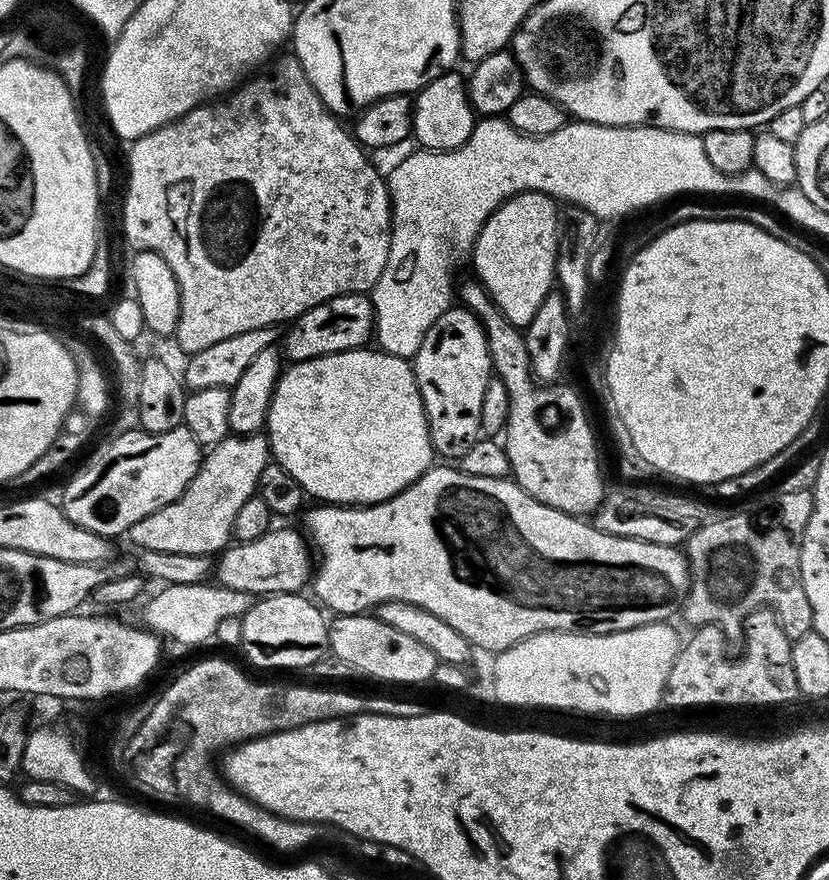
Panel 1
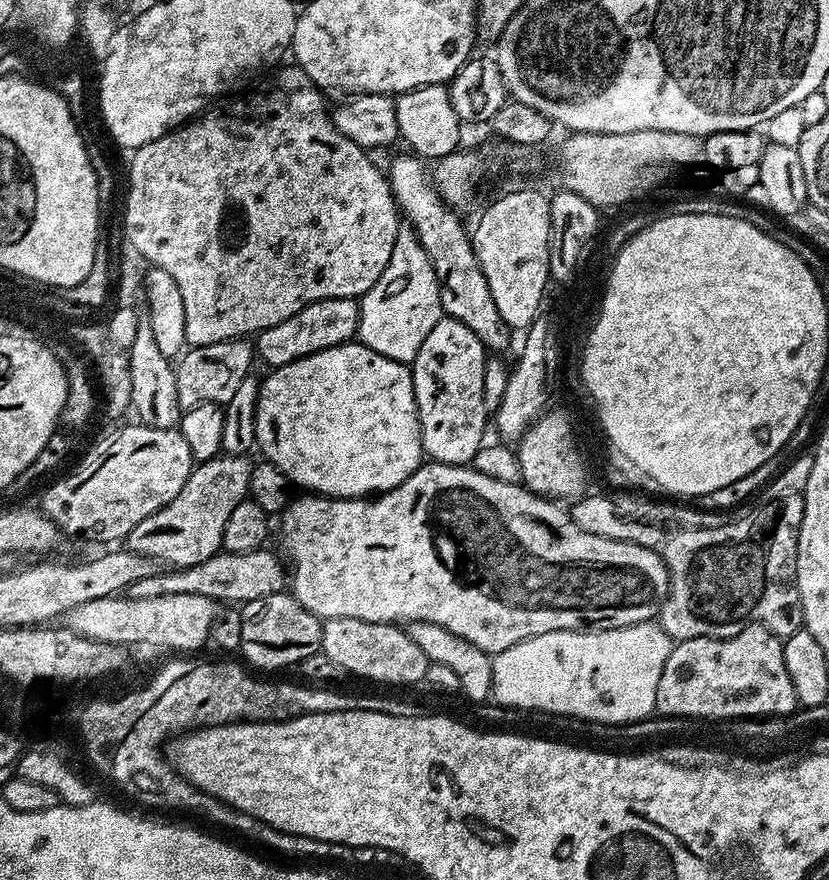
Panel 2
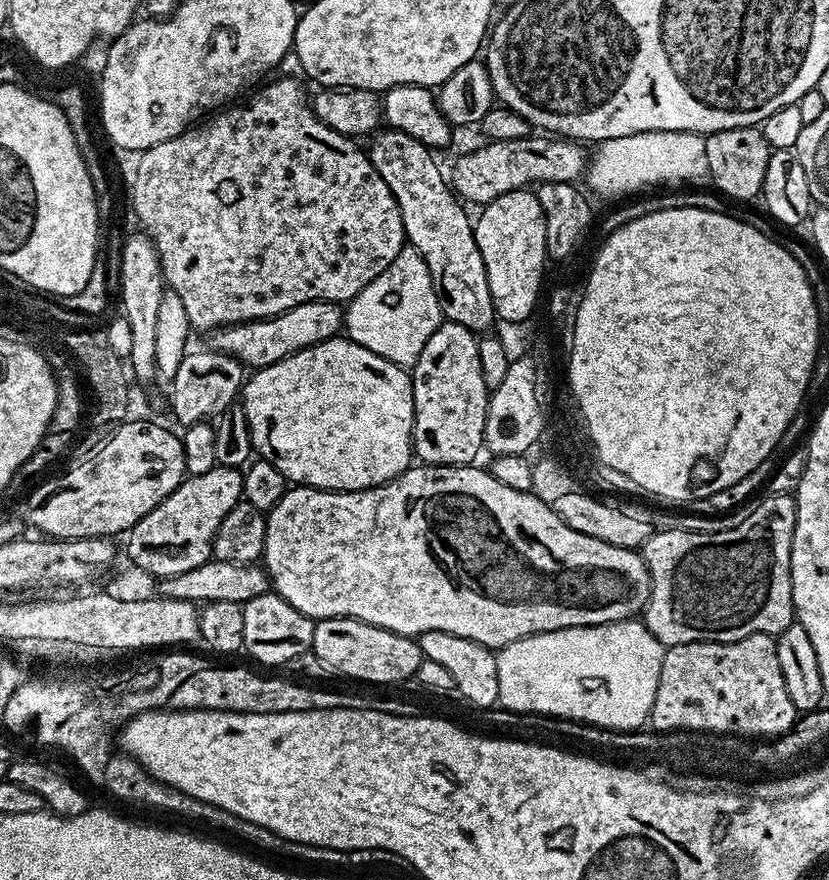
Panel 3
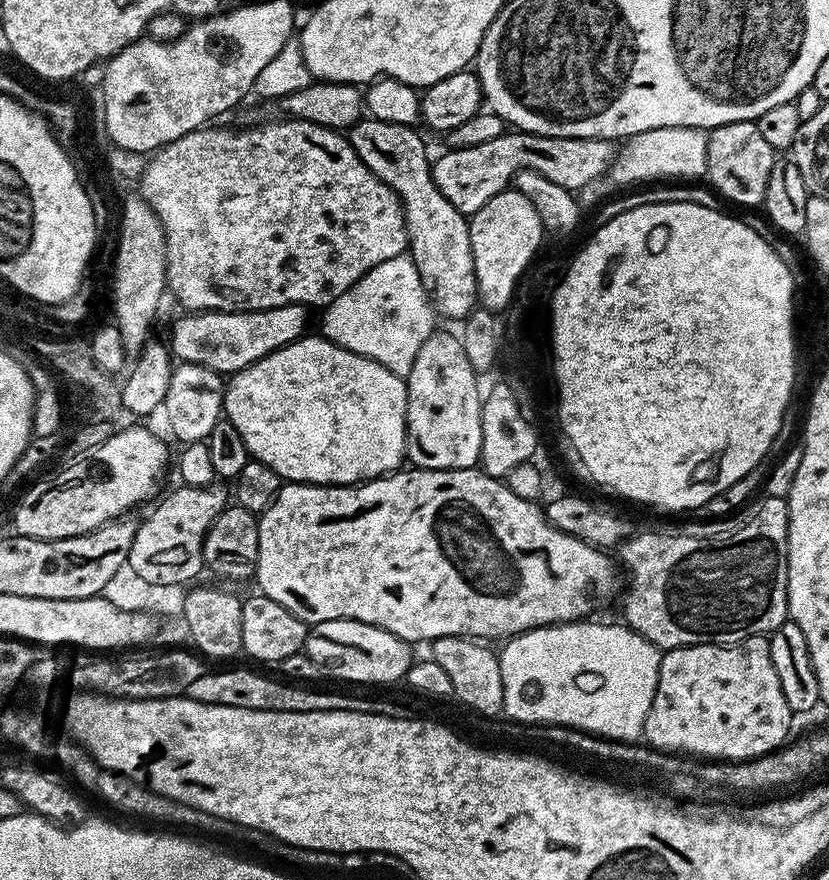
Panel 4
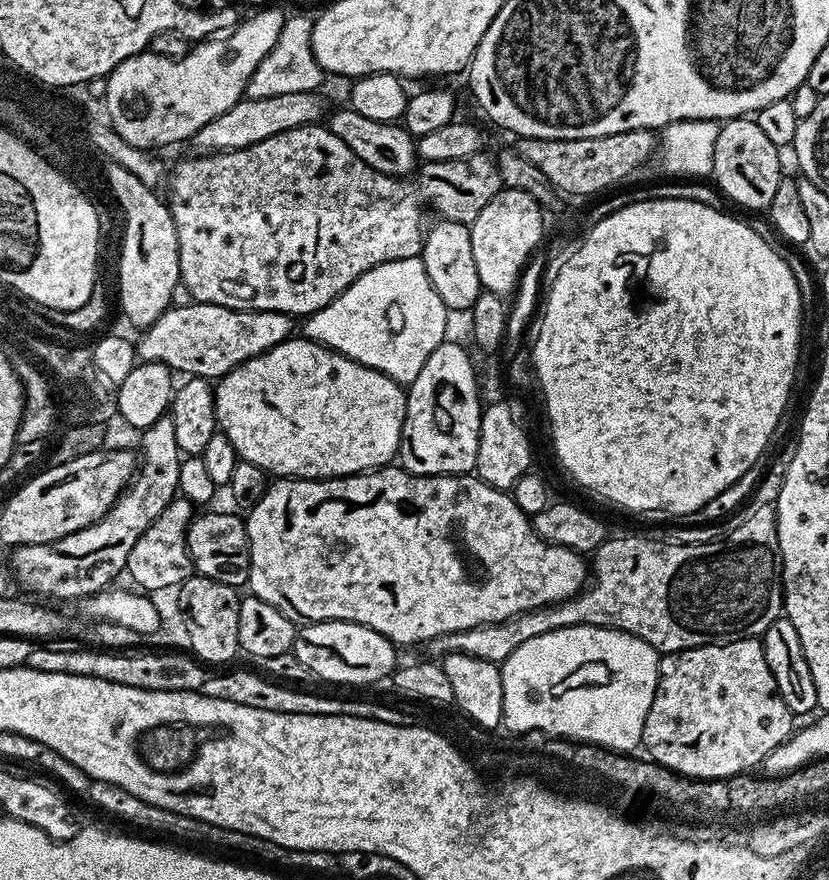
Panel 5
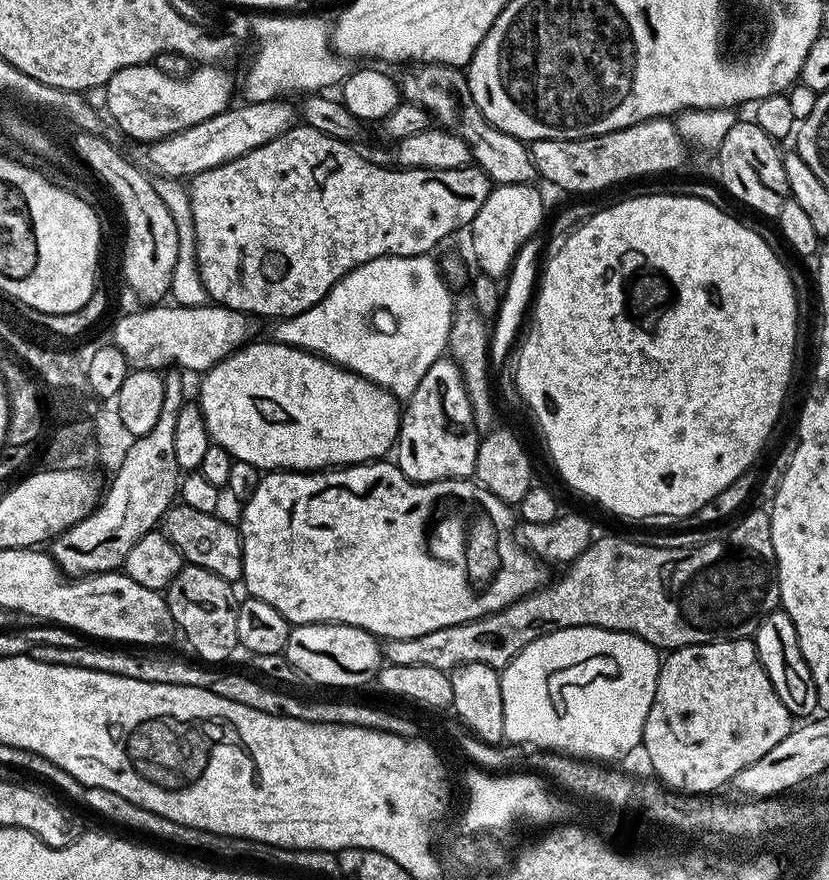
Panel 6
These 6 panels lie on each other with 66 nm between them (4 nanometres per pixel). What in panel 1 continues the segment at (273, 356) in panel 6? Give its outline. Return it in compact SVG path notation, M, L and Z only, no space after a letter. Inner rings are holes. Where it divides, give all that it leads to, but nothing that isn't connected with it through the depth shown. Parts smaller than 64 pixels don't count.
M383 350L368 352L335 352L319 360L297 360L291 366L285 367L278 378L276 388L272 391L272 401L268 407L268 423L266 435L271 455L275 463L281 464L303 486L309 497L317 496L317 501L337 506L367 506L380 504L390 496L396 496L403 488L417 480L421 472L427 472L430 467L430 441L428 438L428 419L426 410L420 402L420 391L414 383L414 372L411 367L404 368L405 361L400 358L390 358Z

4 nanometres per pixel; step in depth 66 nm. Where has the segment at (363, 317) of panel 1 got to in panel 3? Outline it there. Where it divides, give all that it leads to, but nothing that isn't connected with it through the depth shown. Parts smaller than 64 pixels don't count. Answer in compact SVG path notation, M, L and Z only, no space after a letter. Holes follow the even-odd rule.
M311 300L302 302L302 306L294 306L277 316L271 316L265 320L247 320L244 324L229 324L226 328L217 328L211 333L211 351L221 352L239 360L249 369L269 368L274 362L282 362L290 354L303 352L315 344L326 344L337 339L344 328L345 309L339 303L330 300Z

